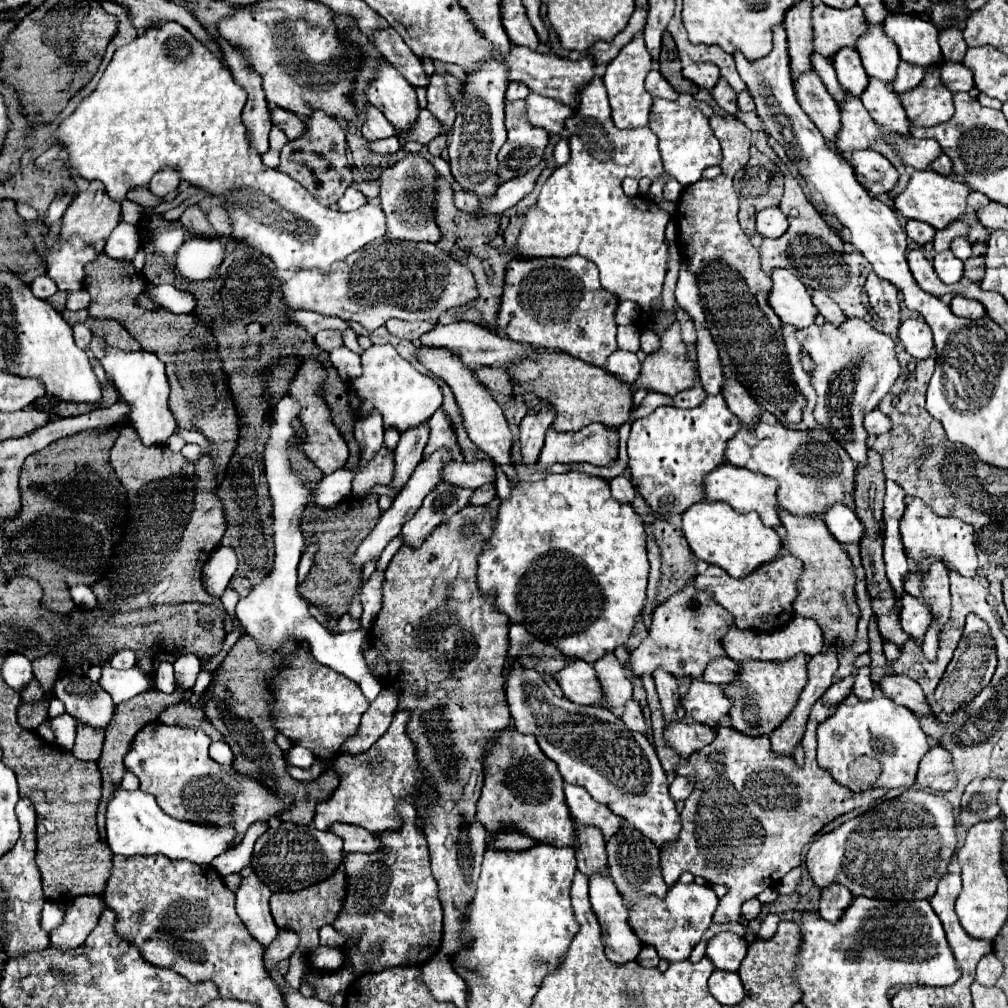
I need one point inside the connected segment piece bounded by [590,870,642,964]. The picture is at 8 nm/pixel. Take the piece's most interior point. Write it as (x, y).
(620, 942)

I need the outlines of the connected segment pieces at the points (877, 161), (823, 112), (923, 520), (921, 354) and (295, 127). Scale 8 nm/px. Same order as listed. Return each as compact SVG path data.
M856 150L850 154L850 164L854 168L856 180L874 196L888 192L896 180L896 168L874 150Z
M812 68L794 80L794 90L798 104L808 114L808 118L816 124L816 128L822 132L822 136L828 140L828 146L836 150L836 128L840 126L840 110L832 94L826 90L822 78Z
M912 498L906 504L904 518L900 522L900 534L904 548L910 558L918 560L922 556L932 556L936 560L942 560L946 566L956 568L964 576L974 576L978 562L976 562L976 548L974 548L974 536L972 536L972 526L958 518L942 518L932 512L932 508L920 500Z
M908 318L902 322L898 330L898 338L902 340L906 352L916 358L928 358L930 350L934 346L932 342L932 332L928 324L920 318Z
M270 106L270 122L272 126L278 126L288 136L288 140L296 140L296 136L304 132L304 122L300 120L300 116L276 106Z

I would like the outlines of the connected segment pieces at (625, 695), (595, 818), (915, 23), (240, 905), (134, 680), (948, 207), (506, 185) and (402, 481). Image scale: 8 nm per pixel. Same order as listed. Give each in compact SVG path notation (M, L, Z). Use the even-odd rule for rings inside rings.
M608 652L600 660L596 660L594 670L600 680L600 688L604 692L602 708L618 714L620 708L624 708L624 704L632 698L632 684L624 676L622 666L612 652Z
M566 784L564 786L564 794L566 794L566 804L570 808L572 818L576 822L580 822L580 824L594 824L594 826L598 826L606 840L614 832L618 832L618 828L622 826L618 816L612 814L612 810L608 810L608 806L598 804L596 800L592 800L584 792L584 788L574 786L574 784Z
M890 14L884 20L884 32L896 42L900 58L914 66L936 66L944 60L938 46L936 26L914 14Z
M250 872L244 878L242 886L236 890L236 912L252 938L256 938L264 950L270 948L272 940L278 934L278 926L274 924L274 918L270 916L268 908L270 896L272 892L268 892L268 888L260 884L254 872Z
M106 664L106 666L102 666L100 686L112 694L116 704L120 704L120 702L134 698L136 694L142 694L144 690L148 690L152 686L152 680L138 666L128 668L128 670L116 670L110 664Z
M916 170L912 174L908 186L894 198L894 206L902 216L922 220L922 222L934 226L936 230L940 230L940 228L946 228L948 224L952 224L966 210L968 192L970 192L970 188L962 180L954 182L954 178L940 176L932 170Z
M540 162L536 168L530 168L530 172L526 172L524 176L498 184L498 188L492 196L478 196L478 200L480 200L478 210L482 214L500 214L500 212L516 206L518 200L522 200L528 192L532 192L532 186L534 186L536 178L540 176L542 168L544 168L544 162Z
M420 424L400 436L398 448L394 450L394 478L388 484L388 488L400 492L400 488L406 486L414 468L418 466L418 462L422 462L422 450L426 442L428 442L426 424Z

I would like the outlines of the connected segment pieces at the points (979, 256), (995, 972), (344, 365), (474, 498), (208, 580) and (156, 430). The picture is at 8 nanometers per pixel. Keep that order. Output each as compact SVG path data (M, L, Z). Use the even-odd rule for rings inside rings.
M972 244L972 256L964 262L964 278L980 282L984 276L984 248L986 244Z
M986 954L986 956L978 962L978 968L976 968L976 980L978 980L980 984L994 986L994 982L1000 978L1000 972L1002 972L1000 960L996 960L994 954Z
M346 346L332 350L332 364L340 372L342 380L350 380L350 378L360 376L360 356L356 352L348 350Z
M484 484L480 488L474 490L474 494L470 496L470 504L488 504L492 498L494 498L496 490L492 484Z
M220 546L218 550L212 552L210 560L206 562L206 568L202 570L202 584L208 594L214 598L220 598L224 588L228 586L232 574L236 572L236 554L232 548Z
M94 336L88 344L88 350L96 356L96 360L102 364L104 372L112 378L114 388L120 392L124 400L130 402L132 414L130 414L131 425L134 426L136 434L146 446L164 446L166 440L176 430L176 422L172 412L168 410L168 394L170 384L164 374L164 364L152 354L152 352L124 352L120 348L114 348L106 344L100 336Z

